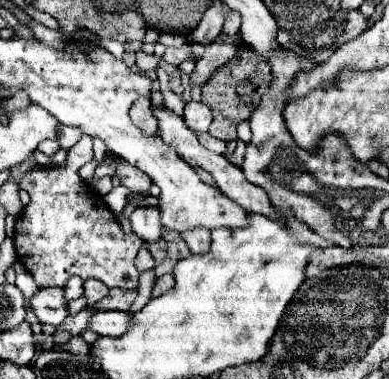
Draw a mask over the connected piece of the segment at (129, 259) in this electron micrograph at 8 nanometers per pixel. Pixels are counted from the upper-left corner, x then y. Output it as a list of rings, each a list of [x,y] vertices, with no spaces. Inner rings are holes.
[[[84,135],[70,151],[64,163],[52,165],[48,169],[32,169],[22,181],[20,187],[28,191],[30,203],[24,207],[22,217],[16,221],[16,255],[18,261],[28,269],[28,273],[34,277],[38,287],[64,287],[66,281],[72,275],[78,275],[82,281],[86,279],[98,279],[106,287],[120,287],[120,289],[136,289],[138,287],[138,271],[134,267],[136,253],[140,249],[142,239],[138,235],[128,235],[120,229],[118,219],[108,209],[108,205],[96,195],[94,189],[90,189],[88,183],[84,183],[78,175],[78,169],[92,161],[92,139]]]

